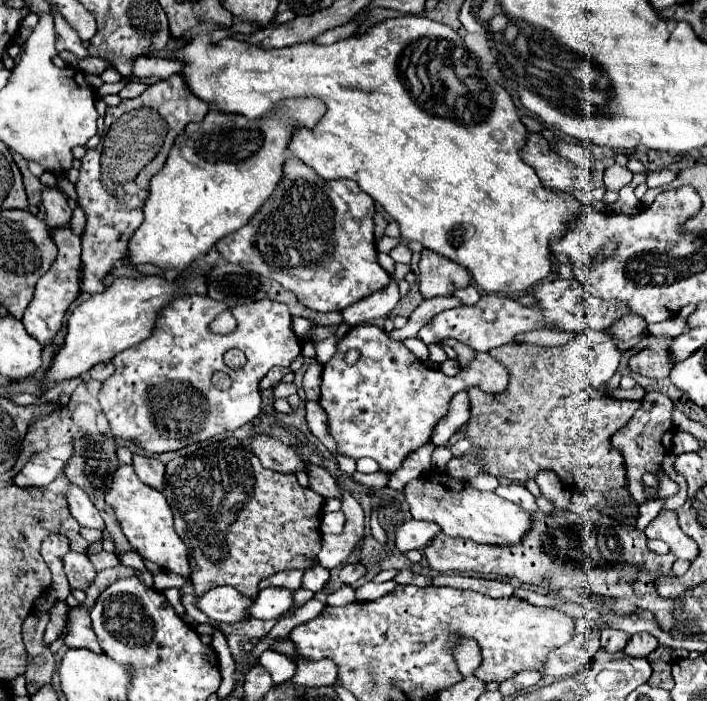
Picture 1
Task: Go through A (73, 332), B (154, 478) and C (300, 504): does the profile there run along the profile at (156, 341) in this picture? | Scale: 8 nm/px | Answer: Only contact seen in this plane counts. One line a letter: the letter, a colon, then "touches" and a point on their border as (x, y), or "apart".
A: touches (151, 330)
B: touches (148, 453)
C: touches (216, 437)

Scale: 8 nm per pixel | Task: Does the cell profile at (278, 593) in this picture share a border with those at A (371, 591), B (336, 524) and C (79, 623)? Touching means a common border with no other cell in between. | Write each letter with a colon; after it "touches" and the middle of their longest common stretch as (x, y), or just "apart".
A: apart
B: apart
C: apart

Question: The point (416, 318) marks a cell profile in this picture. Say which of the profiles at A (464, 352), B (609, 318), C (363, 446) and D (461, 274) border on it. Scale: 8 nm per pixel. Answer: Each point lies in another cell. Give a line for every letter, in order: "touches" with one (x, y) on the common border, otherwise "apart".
A: apart
B: touches (437, 314)
C: touches (392, 339)
D: touches (437, 296)

